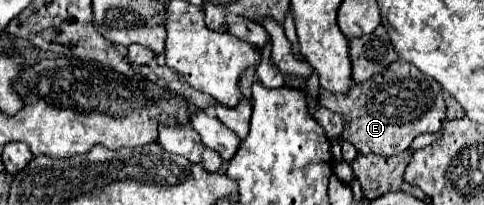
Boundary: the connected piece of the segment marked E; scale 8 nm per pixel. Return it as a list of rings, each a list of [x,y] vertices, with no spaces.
[[[397,60],[381,72],[381,76],[373,76],[365,84],[355,84],[347,94],[333,94],[319,90],[319,102],[345,116],[349,124],[345,132],[345,140],[349,140],[359,154],[379,154],[393,156],[405,152],[415,136],[425,132],[437,132],[445,122],[445,98],[443,88],[437,80],[419,72],[413,64],[405,60]]]

